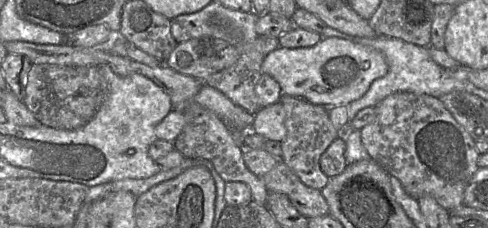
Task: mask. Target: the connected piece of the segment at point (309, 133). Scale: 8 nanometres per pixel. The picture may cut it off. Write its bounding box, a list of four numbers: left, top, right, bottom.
[279,95,340,190]

